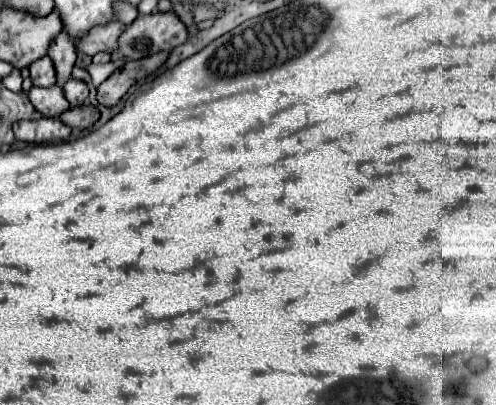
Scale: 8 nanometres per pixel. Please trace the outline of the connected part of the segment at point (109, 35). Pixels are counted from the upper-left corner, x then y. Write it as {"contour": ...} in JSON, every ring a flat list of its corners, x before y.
{"contour":[[113,20,113,22,107,22,105,26,93,26,93,30,85,34,81,42,75,42,75,44,83,54,89,54,89,56,97,52,113,52,117,48,117,38,123,30,125,30,125,24]]}

